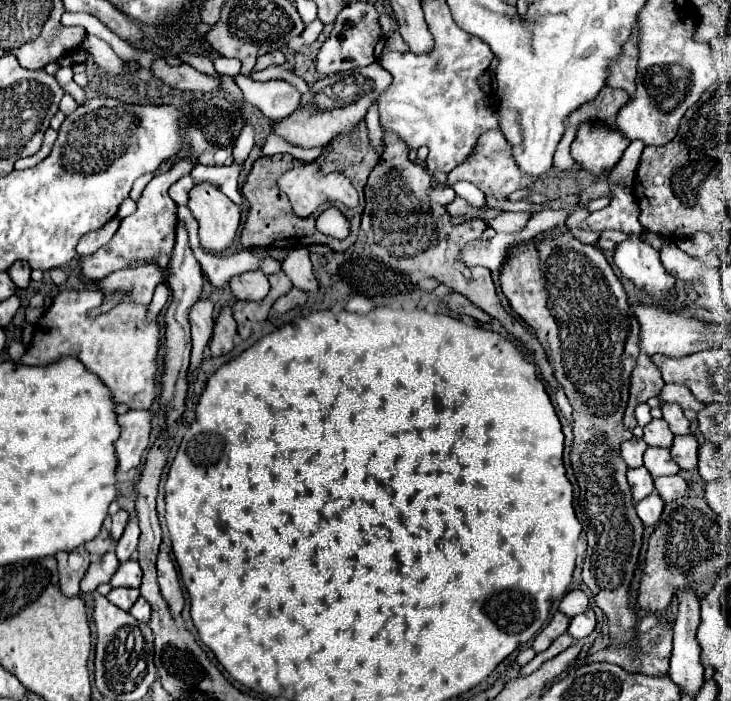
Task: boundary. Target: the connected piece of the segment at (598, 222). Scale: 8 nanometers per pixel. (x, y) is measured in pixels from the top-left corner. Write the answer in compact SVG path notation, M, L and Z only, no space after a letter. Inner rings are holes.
M613 186L611 204L603 210L591 212L581 224L579 230L621 230L625 234L643 234L645 228L639 224L639 204L627 188Z

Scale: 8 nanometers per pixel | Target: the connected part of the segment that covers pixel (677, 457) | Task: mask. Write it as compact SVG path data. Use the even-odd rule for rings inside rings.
M693 434L675 436L675 442L671 446L671 456L683 470L693 470L693 468L697 468L697 462L699 462L697 450L699 450L697 436L693 436Z

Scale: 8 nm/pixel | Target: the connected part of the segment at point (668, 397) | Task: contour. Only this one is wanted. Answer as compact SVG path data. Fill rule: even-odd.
M667 384L667 388L663 388L663 394L659 394L661 402L677 402L681 408L693 408L693 410L701 410L705 408L703 402L699 402L685 386L679 384Z

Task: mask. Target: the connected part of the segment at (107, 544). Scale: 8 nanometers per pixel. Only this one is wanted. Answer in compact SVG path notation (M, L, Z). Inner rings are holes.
M101 528L101 532L99 532L93 540L89 540L89 542L85 544L85 550L87 550L89 554L103 556L105 552L111 550L111 546L113 546L113 540L111 540L111 536L109 536L109 530L107 530L107 528Z

